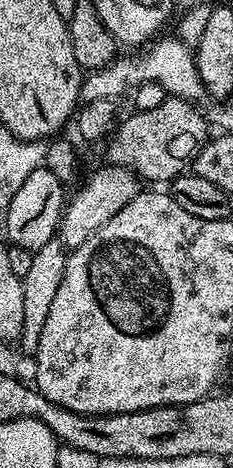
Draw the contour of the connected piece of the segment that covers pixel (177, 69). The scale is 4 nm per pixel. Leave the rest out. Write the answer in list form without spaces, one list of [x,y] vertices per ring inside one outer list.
[[[178,37],[162,39],[154,42],[151,45],[153,47],[144,55],[131,55],[128,59],[117,57],[107,67],[90,72],[83,80],[82,102],[102,99],[119,101],[126,91],[127,94],[134,92],[135,88],[140,87],[142,83],[157,83],[165,88],[168,96],[176,99],[199,101],[199,98],[204,98],[205,92],[201,85],[201,77],[197,73],[192,48]]]

